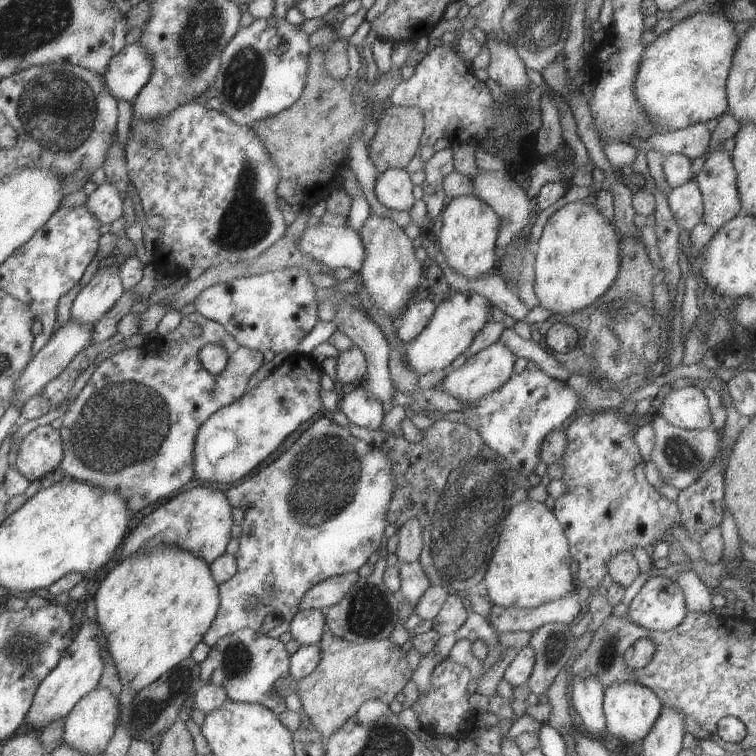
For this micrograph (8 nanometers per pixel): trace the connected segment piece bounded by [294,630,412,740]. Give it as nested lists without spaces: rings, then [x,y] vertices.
[[[325,630],[318,645],[318,665],[307,676],[297,680],[294,692],[299,697],[302,710],[310,718],[310,724],[325,740],[341,728],[366,700],[379,699],[389,704],[412,675],[406,653],[389,639],[358,645]]]

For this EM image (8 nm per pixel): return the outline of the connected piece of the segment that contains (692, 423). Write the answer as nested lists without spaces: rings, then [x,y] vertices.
[[[695,385],[668,390],[661,399],[659,413],[669,424],[687,430],[711,427],[708,400]]]

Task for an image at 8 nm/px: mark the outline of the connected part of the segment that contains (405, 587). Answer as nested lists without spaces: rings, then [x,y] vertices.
[[[419,559],[413,562],[397,562],[400,576],[399,594],[406,600],[406,603],[413,608],[419,600],[421,593],[430,585],[430,580],[425,574]]]

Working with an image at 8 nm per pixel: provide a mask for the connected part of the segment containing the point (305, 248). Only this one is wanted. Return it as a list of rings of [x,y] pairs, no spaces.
[[[317,223],[304,228],[296,247],[332,269],[343,267],[358,272],[364,259],[362,240],[349,224],[333,226]]]

